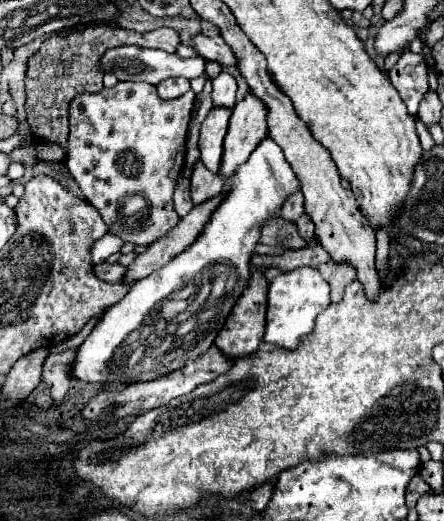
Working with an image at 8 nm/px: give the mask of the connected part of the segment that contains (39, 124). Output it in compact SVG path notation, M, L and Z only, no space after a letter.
M86 26L84 30L72 30L64 36L52 36L42 44L42 48L28 60L26 72L26 114L28 124L34 132L34 138L42 138L48 142L58 142L62 148L68 138L68 104L78 94L84 92L100 92L102 72L96 66L102 52L114 46L138 44L142 48L160 48L164 52L176 52L180 46L180 36L174 28L158 28L146 34L136 34L132 30L124 30L118 26Z

